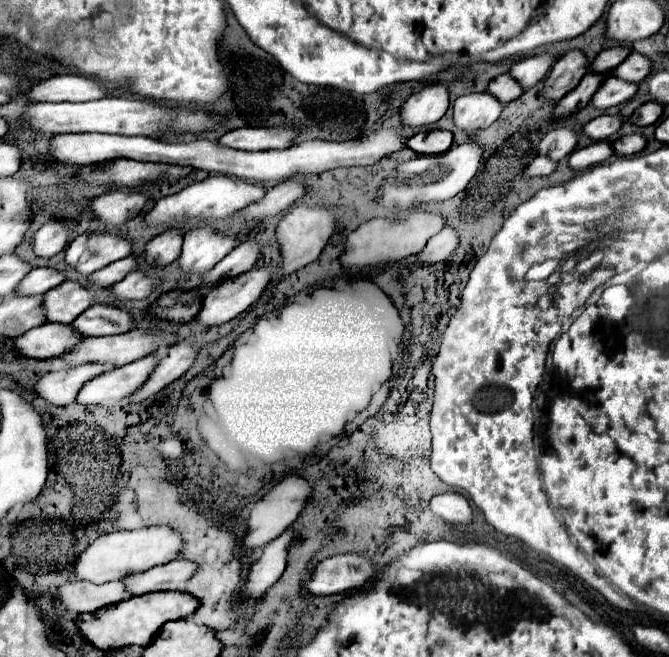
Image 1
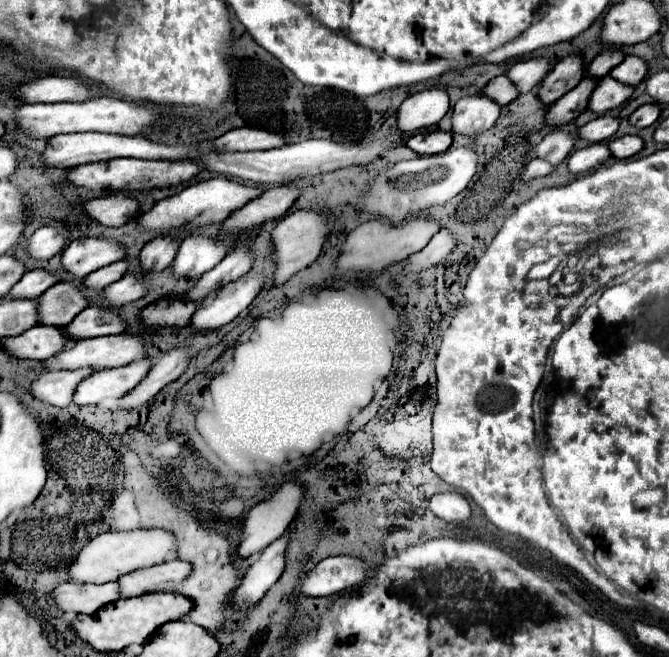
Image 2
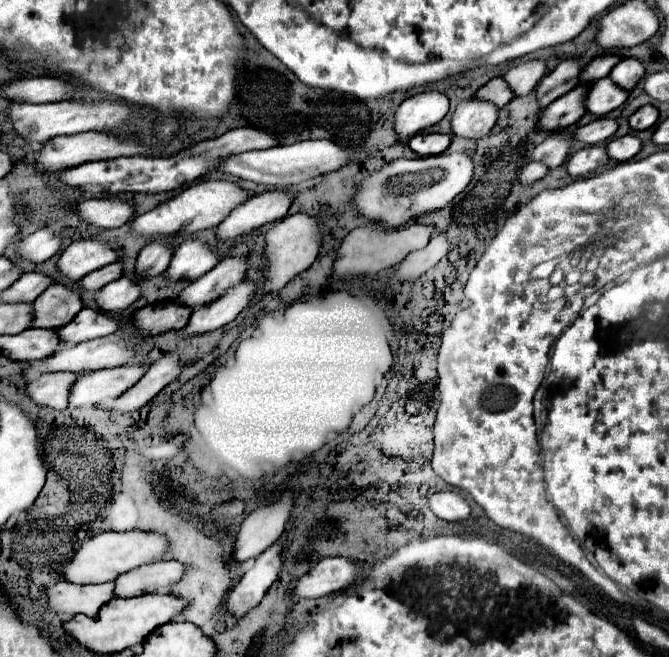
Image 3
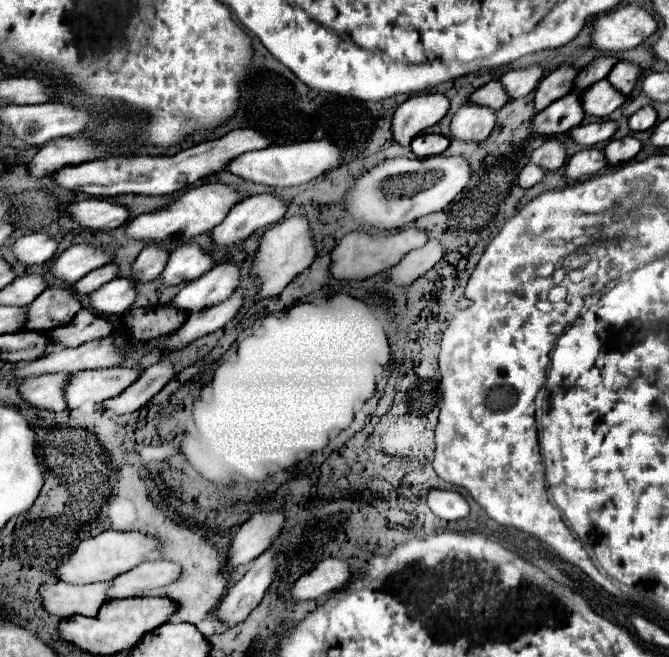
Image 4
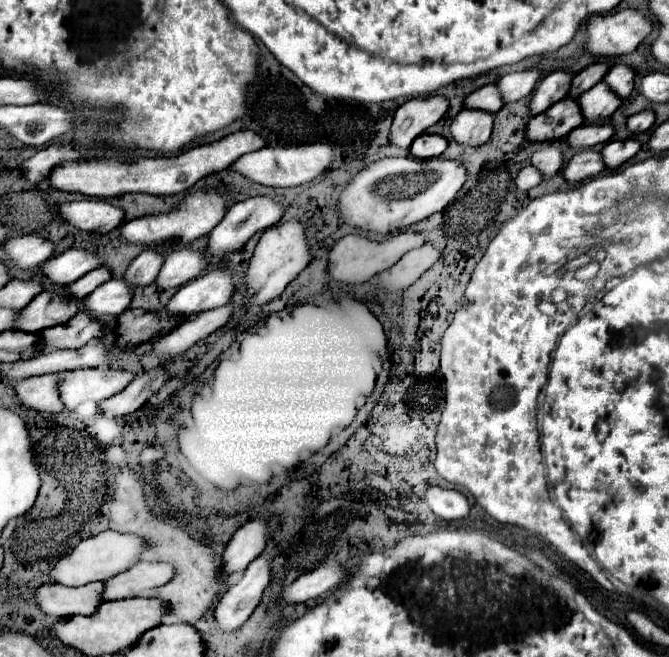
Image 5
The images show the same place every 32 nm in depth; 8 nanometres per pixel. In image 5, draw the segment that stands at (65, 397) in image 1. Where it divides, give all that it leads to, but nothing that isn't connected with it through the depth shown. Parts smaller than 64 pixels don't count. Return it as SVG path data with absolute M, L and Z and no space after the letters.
M44 374L26 378L16 384L16 394L22 406L40 410L40 412L62 412L62 400L56 392L56 384L60 384L58 374Z

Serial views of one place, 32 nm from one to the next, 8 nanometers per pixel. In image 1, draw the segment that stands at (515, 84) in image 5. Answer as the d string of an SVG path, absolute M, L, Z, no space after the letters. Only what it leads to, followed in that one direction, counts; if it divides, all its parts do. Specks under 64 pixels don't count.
M542 52L542 54L536 54L536 56L530 56L530 58L522 58L518 60L514 66L512 66L512 76L524 86L524 90L532 88L534 84L538 84L548 72L550 72L550 66L556 62L556 56L548 54L548 52Z

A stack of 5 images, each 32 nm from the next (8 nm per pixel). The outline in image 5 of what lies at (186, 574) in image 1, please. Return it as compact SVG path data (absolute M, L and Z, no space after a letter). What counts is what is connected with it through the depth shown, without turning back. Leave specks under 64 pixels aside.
M138 562L130 570L116 574L106 582L104 600L146 596L148 590L168 584L172 576L176 576L176 568L168 562Z

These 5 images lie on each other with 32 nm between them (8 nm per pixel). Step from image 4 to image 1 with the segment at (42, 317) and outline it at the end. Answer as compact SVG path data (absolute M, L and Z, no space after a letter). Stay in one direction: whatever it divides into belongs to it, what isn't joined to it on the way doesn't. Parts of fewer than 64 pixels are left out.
M62 282L60 286L48 290L44 294L44 308L48 322L70 324L80 316L80 312L88 310L94 304L94 294L78 282Z

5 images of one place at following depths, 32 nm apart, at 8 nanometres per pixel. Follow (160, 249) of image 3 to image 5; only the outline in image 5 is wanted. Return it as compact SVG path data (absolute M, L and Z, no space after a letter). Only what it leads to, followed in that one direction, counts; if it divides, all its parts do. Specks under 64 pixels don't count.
M144 248L142 254L130 264L130 268L128 268L124 278L132 286L146 286L146 284L156 280L164 260L166 260L166 254L158 252L156 248Z

